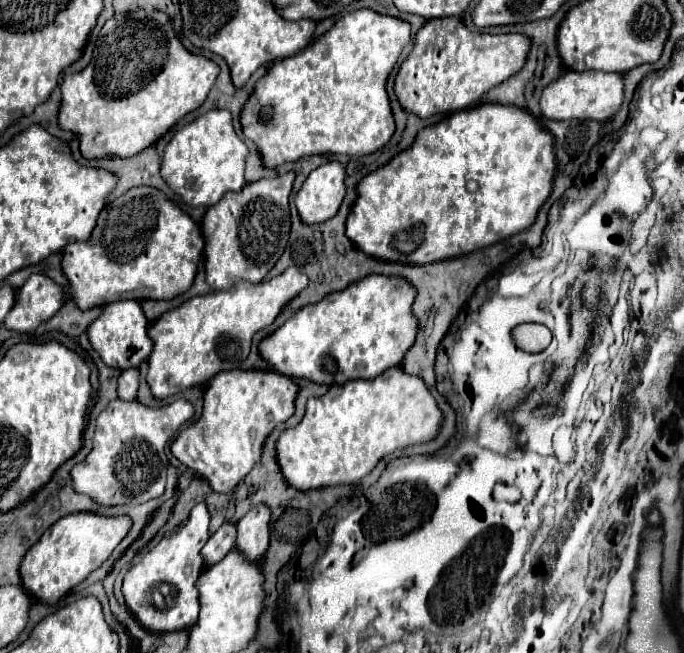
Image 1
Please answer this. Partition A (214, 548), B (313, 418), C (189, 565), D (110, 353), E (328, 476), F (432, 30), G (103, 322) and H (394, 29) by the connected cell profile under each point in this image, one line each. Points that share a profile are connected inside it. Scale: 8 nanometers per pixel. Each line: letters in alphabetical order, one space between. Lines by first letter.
A
B E
C
D G
F
H

